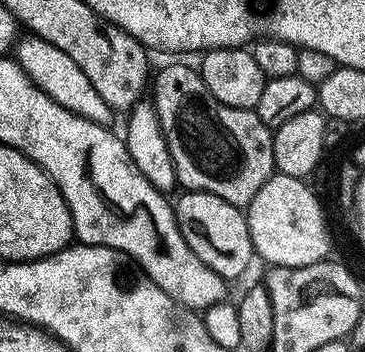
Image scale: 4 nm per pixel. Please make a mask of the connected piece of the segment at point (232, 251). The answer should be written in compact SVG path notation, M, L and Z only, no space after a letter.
M183 190L181 194L178 203L176 199L178 228L192 253L196 253L196 257L200 257L200 261L221 279L233 281L240 278L249 269L250 258L253 260L256 255L243 208L207 191Z

